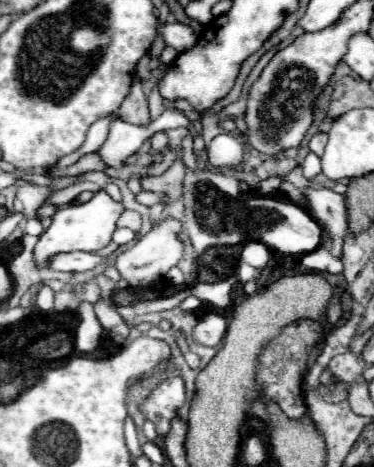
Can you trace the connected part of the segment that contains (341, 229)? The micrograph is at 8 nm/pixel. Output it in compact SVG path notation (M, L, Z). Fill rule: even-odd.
M307 187L303 191L307 201L307 209L311 209L313 219L327 231L329 235L329 251L337 259L341 259L343 239L347 235L347 207L343 195L331 189L313 189Z

